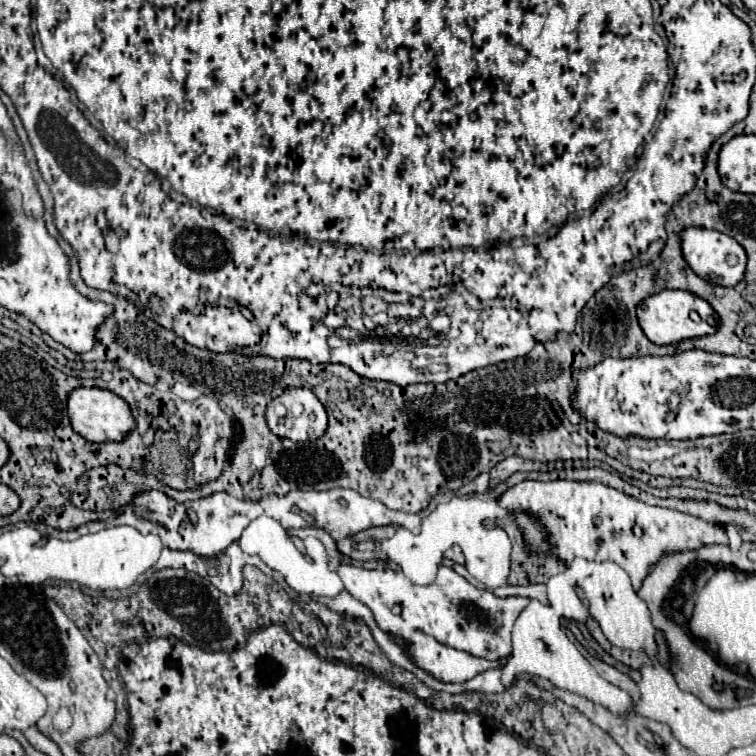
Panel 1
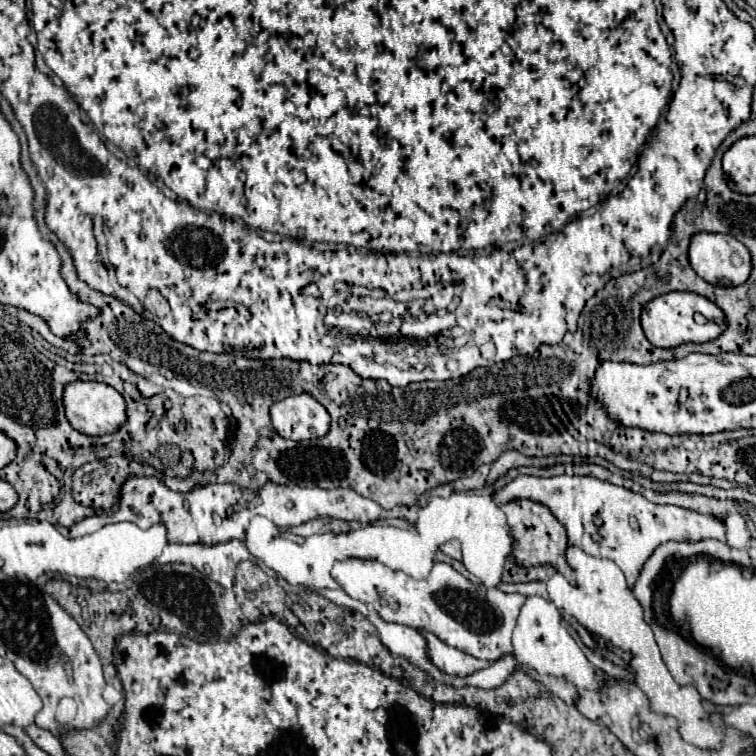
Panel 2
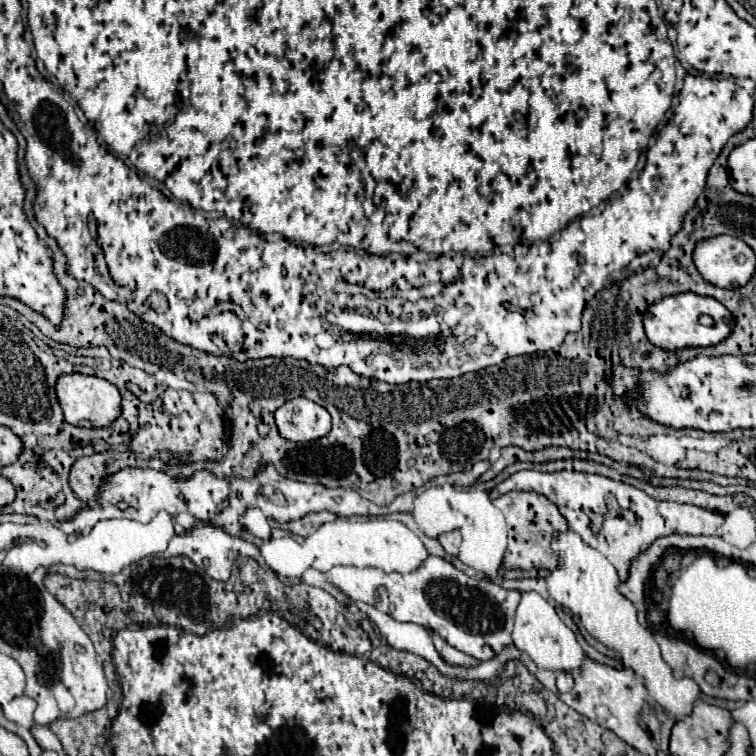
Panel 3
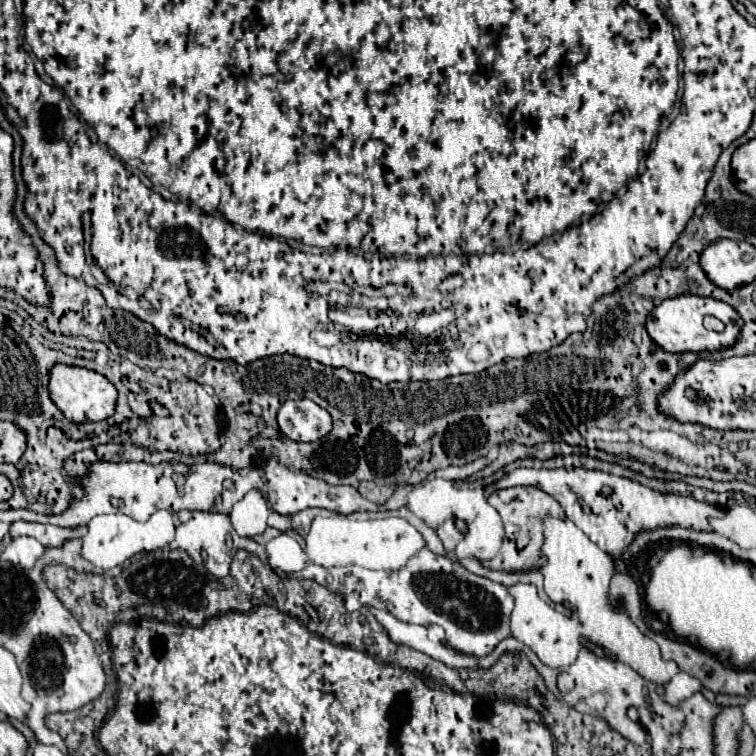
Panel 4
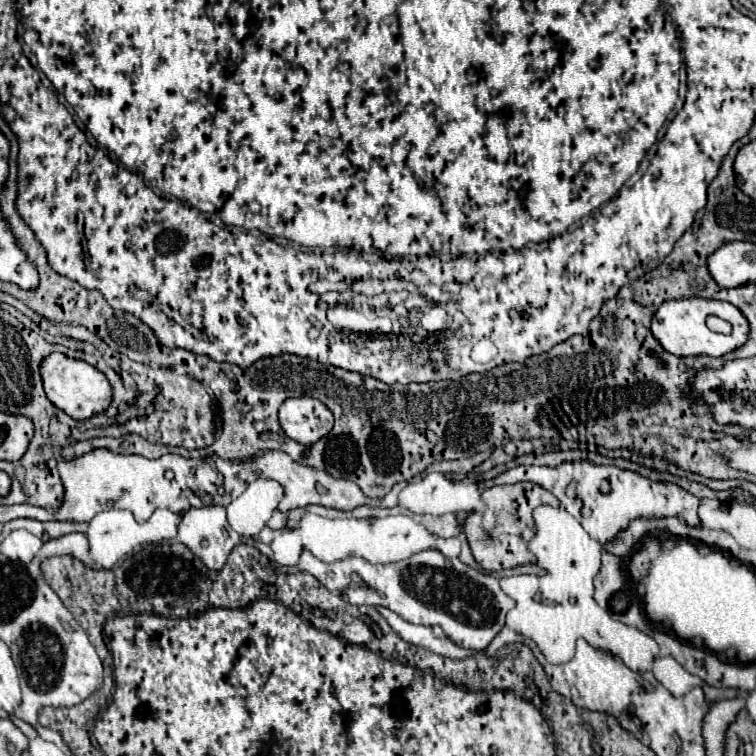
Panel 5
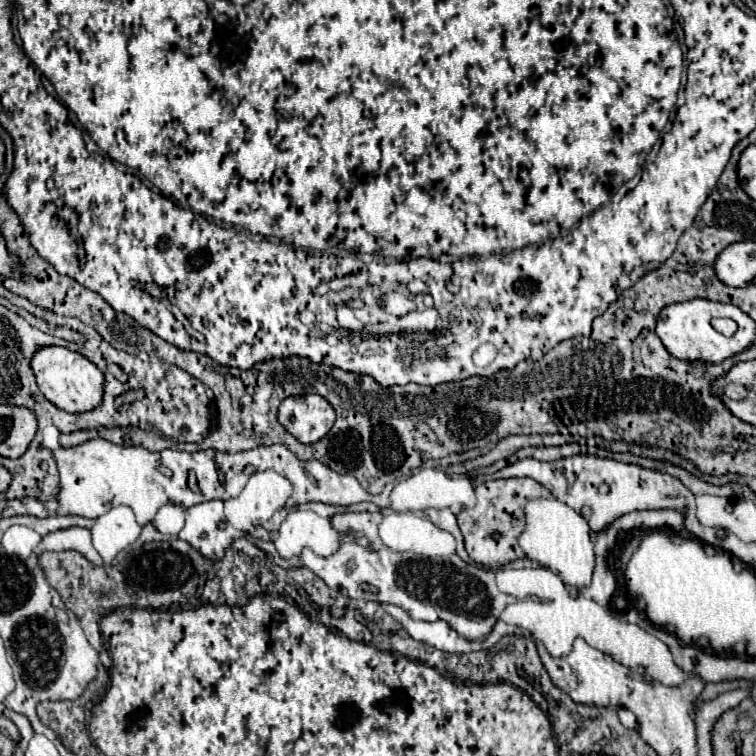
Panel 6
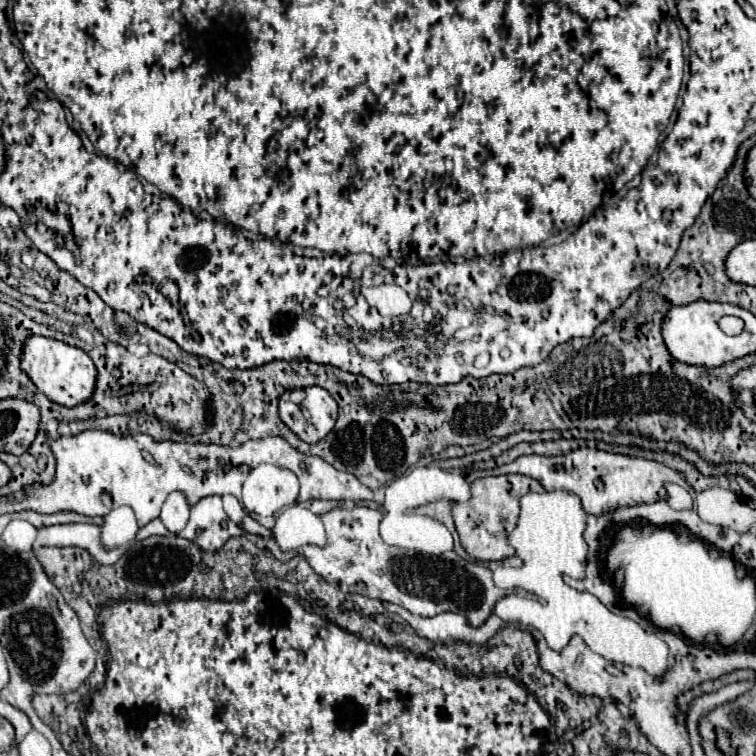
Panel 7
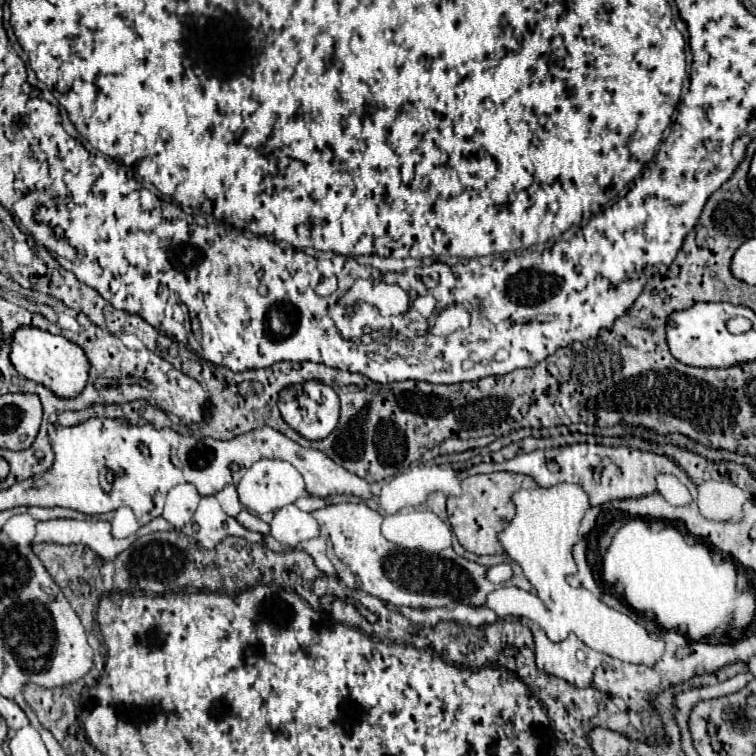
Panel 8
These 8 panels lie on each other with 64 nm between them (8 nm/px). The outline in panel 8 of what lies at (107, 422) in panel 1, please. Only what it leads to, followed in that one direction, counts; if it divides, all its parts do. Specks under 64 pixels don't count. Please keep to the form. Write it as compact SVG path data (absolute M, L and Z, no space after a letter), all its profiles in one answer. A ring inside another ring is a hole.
M18 326L14 330L12 342L10 342L10 360L12 360L12 366L24 378L44 384L56 396L64 396L64 398L76 396L76 392L84 388L88 378L88 360L84 356L84 350L78 344L70 342L60 334L50 334L48 330L34 328L34 326Z

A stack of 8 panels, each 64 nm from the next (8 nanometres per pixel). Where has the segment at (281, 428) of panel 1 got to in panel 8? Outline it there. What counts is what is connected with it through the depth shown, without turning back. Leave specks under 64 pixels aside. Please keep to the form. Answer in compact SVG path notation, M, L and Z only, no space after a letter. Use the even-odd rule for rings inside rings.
M306 380L306 382L294 384L290 388L294 390L294 400L284 400L284 398L278 400L278 408L280 408L284 422L308 440L326 438L336 428L338 414L340 414L340 398L334 392L334 388L320 380Z

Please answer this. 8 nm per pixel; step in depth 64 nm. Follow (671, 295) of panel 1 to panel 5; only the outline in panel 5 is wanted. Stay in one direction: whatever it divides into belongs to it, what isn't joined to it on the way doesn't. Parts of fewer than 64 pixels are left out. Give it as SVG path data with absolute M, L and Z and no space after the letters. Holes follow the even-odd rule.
M682 298L682 300L664 302L658 308L658 312L654 316L654 322L652 322L652 334L662 344L662 348L668 350L674 356L686 358L686 356L702 356L704 354L704 356L720 358L720 356L726 356L726 354L738 350L740 346L744 346L744 342L748 340L748 334L750 334L750 322L730 302L706 300L706 298ZM710 314L728 320L734 326L732 334L724 336L724 334L716 334L716 332L708 330L706 316L710 316Z

